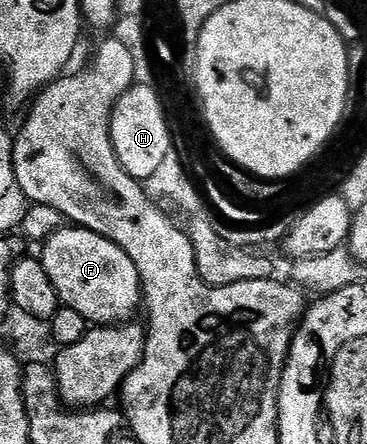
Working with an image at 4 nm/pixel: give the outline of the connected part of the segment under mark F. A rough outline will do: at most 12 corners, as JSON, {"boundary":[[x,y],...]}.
{"boundary":[[89,229],[43,242],[63,308],[96,327],[142,305],[138,267]]}

